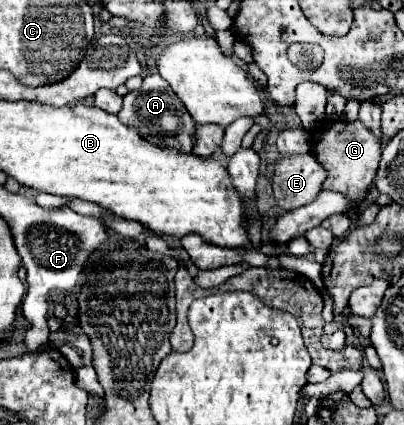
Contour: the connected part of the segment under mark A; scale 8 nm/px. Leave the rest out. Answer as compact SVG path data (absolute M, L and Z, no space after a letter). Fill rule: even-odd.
M150 74L144 78L144 84L136 92L128 92L124 96L124 106L118 112L122 124L136 128L138 134L154 146L174 148L176 152L192 152L194 148L194 120L186 112L186 106L172 92L168 82L160 74ZM174 130L174 132L170 132Z

